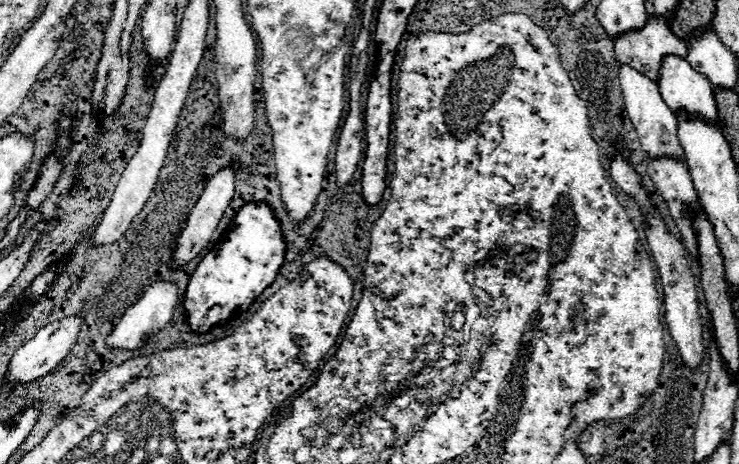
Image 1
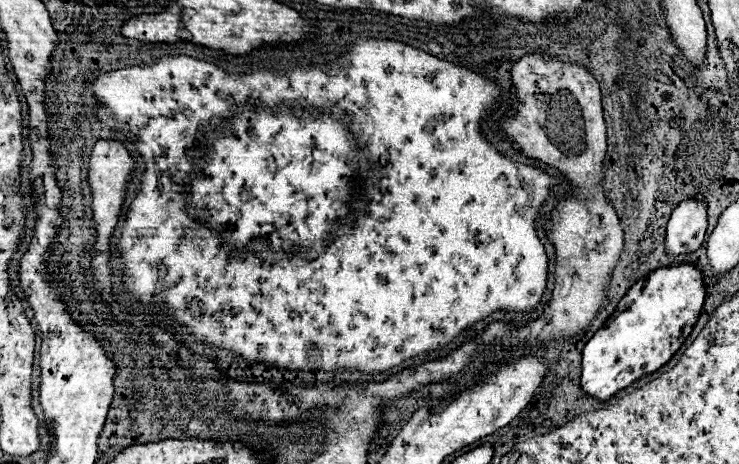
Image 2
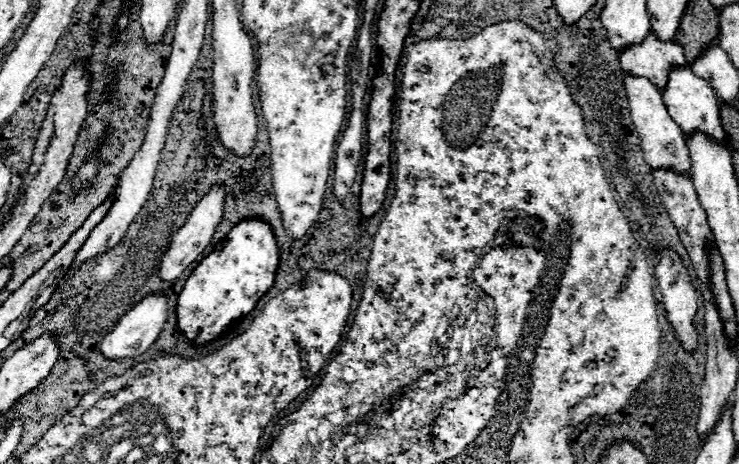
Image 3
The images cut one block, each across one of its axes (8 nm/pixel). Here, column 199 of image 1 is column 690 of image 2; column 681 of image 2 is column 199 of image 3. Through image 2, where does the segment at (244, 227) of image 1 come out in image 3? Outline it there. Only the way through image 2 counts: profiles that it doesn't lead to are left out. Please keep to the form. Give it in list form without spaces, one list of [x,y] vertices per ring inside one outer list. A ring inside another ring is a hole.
[[[260,220],[238,222],[238,226],[234,226],[230,230],[226,240],[220,242],[216,246],[216,250],[210,252],[194,268],[194,272],[186,280],[182,292],[178,294],[178,300],[176,300],[176,318],[178,318],[176,328],[194,346],[206,346],[208,342],[220,338],[222,332],[226,332],[236,320],[250,314],[254,310],[254,306],[258,304],[258,300],[270,290],[270,286],[274,282],[274,276],[276,276],[276,266],[278,266],[278,246],[274,242],[272,228],[264,222],[260,222]]]

